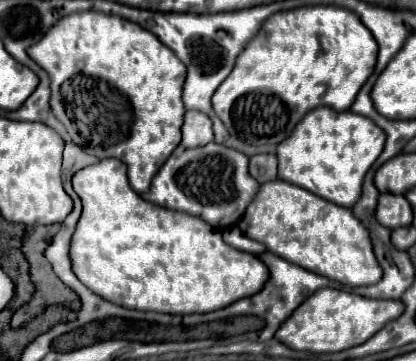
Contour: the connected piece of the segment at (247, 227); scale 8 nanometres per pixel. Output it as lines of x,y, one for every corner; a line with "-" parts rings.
276,179
260,185
254,201
236,225
246,237
260,241
274,255
338,283
360,287
372,285
382,277
368,231
356,221
352,211
332,205
292,183

